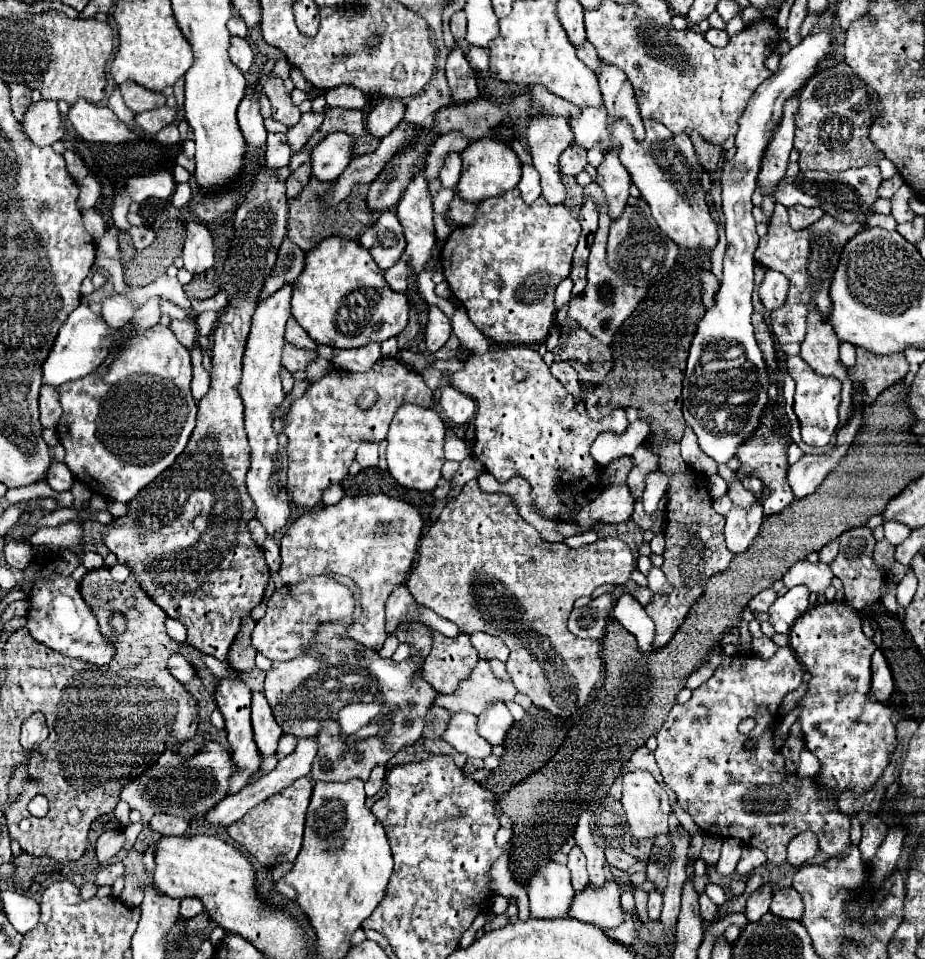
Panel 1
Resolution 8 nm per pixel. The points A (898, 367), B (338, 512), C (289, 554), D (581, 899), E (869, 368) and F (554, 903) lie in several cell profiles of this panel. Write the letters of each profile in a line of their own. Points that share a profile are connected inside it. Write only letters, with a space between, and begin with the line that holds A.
A E
B C
D
F

